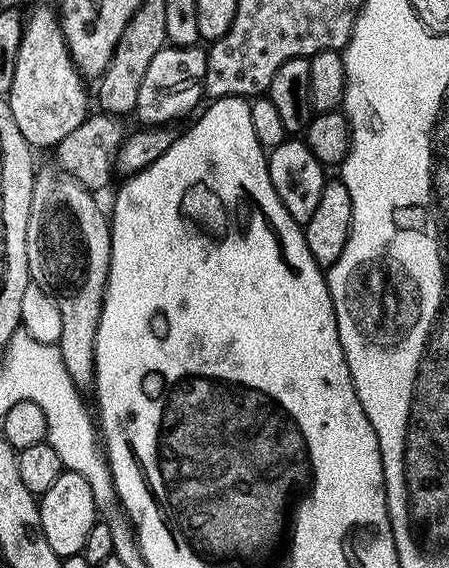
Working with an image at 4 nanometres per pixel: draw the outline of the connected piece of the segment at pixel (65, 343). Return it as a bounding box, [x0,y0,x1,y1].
[27,169,111,385]

